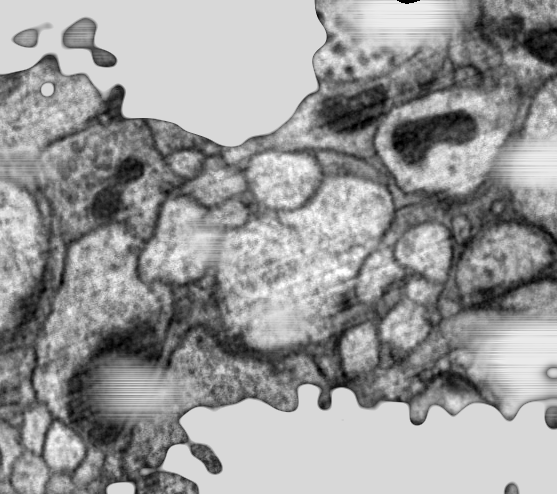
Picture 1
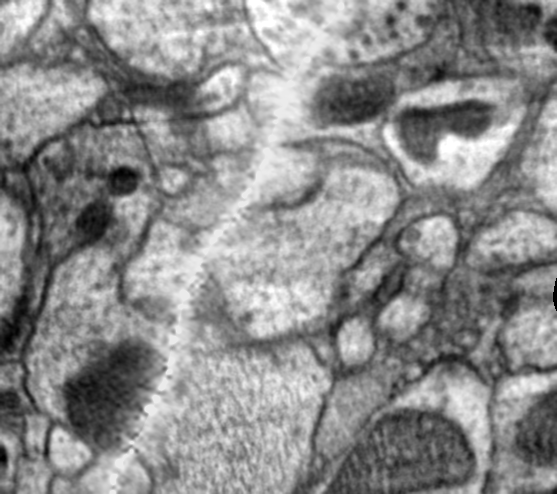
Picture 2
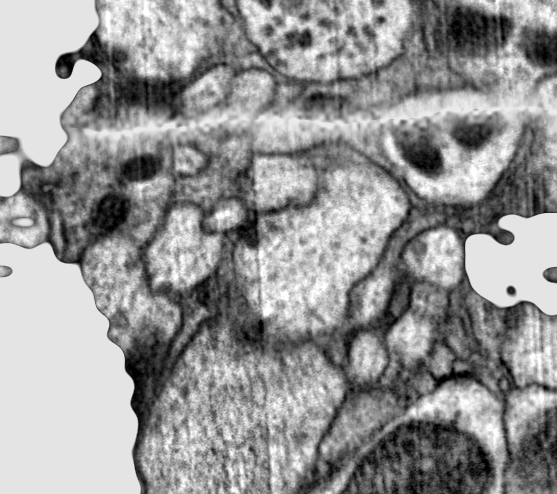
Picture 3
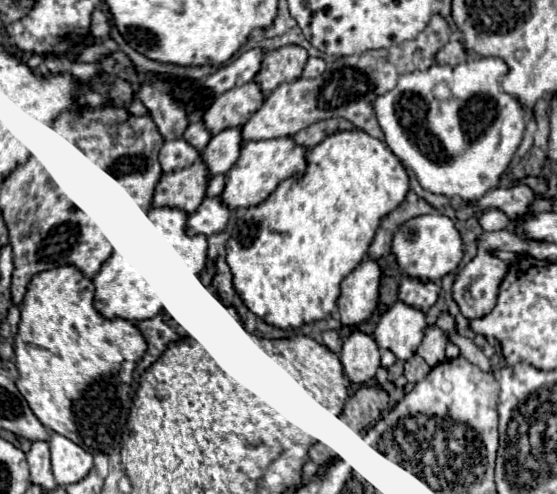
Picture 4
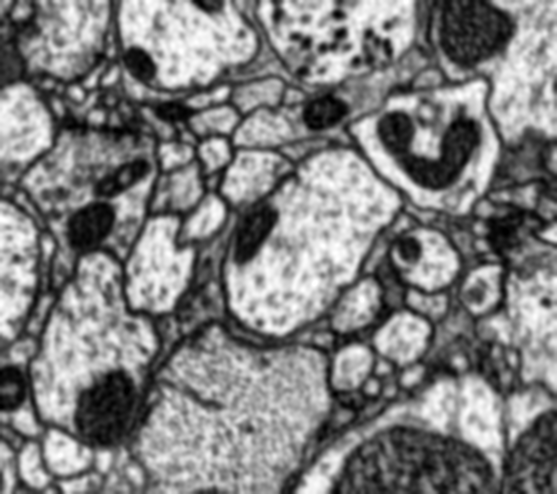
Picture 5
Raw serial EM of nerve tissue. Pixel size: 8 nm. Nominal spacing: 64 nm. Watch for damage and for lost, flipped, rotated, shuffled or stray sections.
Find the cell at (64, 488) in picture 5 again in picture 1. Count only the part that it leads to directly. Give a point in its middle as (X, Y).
(89, 468)

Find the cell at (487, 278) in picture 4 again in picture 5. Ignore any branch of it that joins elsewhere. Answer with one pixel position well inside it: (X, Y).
(481, 293)

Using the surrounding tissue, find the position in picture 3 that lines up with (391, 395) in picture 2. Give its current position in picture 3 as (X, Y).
(405, 407)

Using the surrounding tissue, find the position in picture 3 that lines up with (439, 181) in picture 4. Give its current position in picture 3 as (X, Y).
(440, 195)

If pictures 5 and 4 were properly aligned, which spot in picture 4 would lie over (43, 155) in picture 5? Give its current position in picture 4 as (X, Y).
(16, 159)

